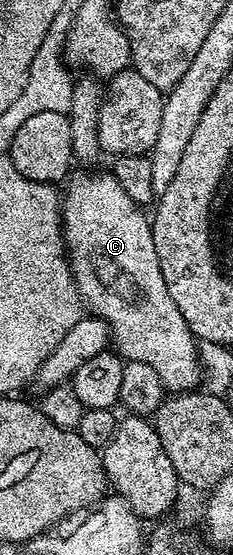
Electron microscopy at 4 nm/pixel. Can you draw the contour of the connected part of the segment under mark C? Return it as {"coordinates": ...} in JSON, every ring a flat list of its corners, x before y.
{"coordinates":[[113,172,77,173,69,178,66,193,64,189,61,198,62,240,66,243,70,270,74,272,74,282,85,308,110,326,113,348,126,361,148,363,148,367,160,375,163,390,171,394,197,390,204,381,198,355,199,342,184,315,180,315,180,307,176,307,172,295,168,295,168,283,164,283,164,271,160,271,160,259,152,239,152,221,147,210,128,199,128,191,120,187]]}

